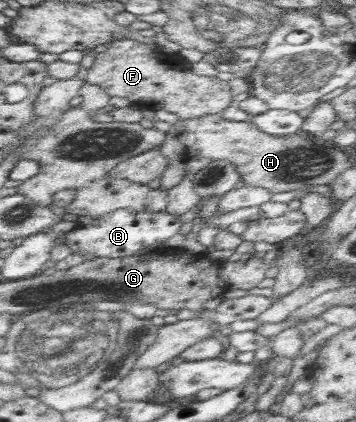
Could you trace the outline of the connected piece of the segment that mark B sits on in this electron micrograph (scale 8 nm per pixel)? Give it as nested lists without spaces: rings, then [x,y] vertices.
[[[129,209],[115,210],[102,218],[93,219],[84,228],[78,227],[65,233],[63,245],[69,246],[72,252],[92,254],[95,258],[123,258],[135,255],[144,246],[156,245],[169,240],[180,232],[180,217],[165,213],[135,213]]]

